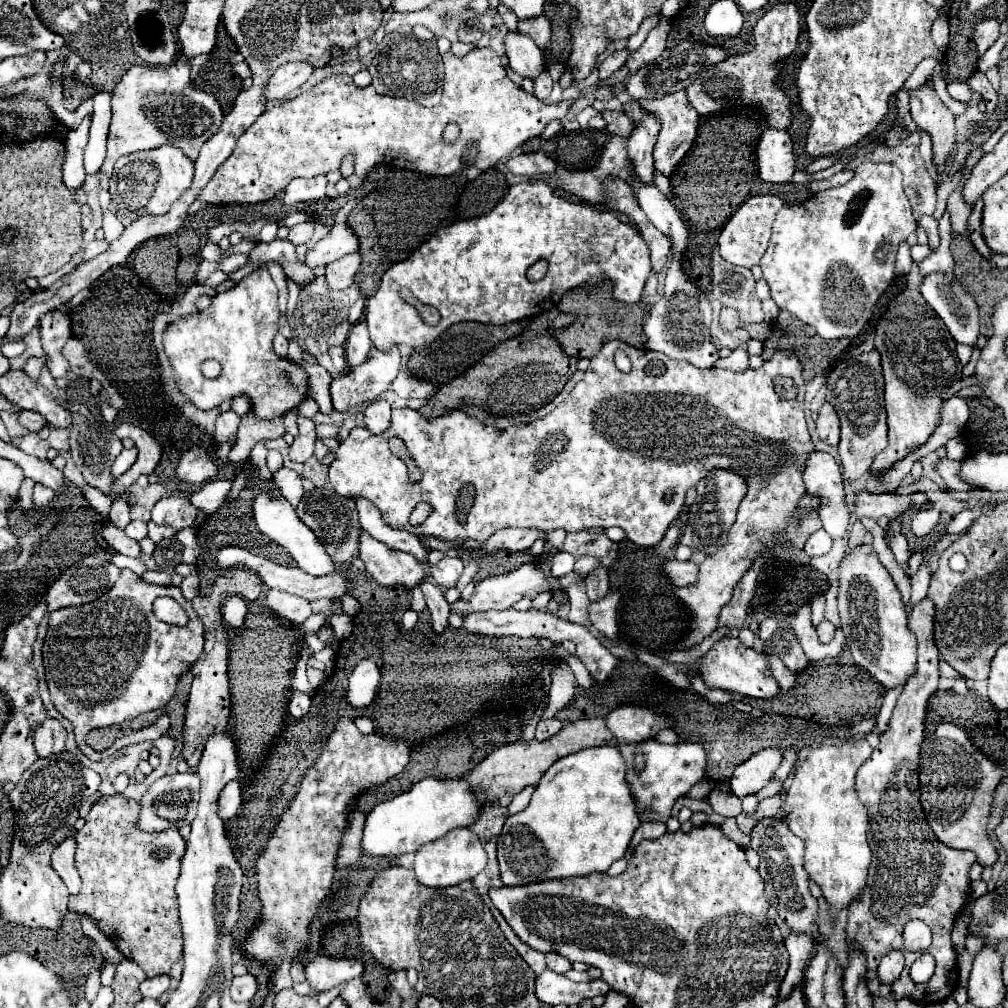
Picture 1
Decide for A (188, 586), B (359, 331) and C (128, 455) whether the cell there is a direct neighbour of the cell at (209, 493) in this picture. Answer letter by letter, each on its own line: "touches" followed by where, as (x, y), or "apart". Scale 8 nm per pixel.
A: apart
B: apart
C: apart

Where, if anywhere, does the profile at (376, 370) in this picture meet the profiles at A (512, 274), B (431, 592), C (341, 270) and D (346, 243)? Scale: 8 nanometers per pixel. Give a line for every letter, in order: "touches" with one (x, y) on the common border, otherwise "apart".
A: touches (386, 348)
B: apart
C: apart
D: apart

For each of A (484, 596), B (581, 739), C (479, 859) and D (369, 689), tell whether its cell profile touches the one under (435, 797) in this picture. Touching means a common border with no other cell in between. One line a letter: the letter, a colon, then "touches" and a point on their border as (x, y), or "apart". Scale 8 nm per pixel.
A: apart
B: touches (472, 786)
C: touches (440, 837)
D: apart

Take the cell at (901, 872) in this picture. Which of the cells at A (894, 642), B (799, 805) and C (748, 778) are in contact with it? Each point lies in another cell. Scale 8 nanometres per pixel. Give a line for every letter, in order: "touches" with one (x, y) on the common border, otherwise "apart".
A: touches (916, 647)
B: touches (867, 828)
C: apart

